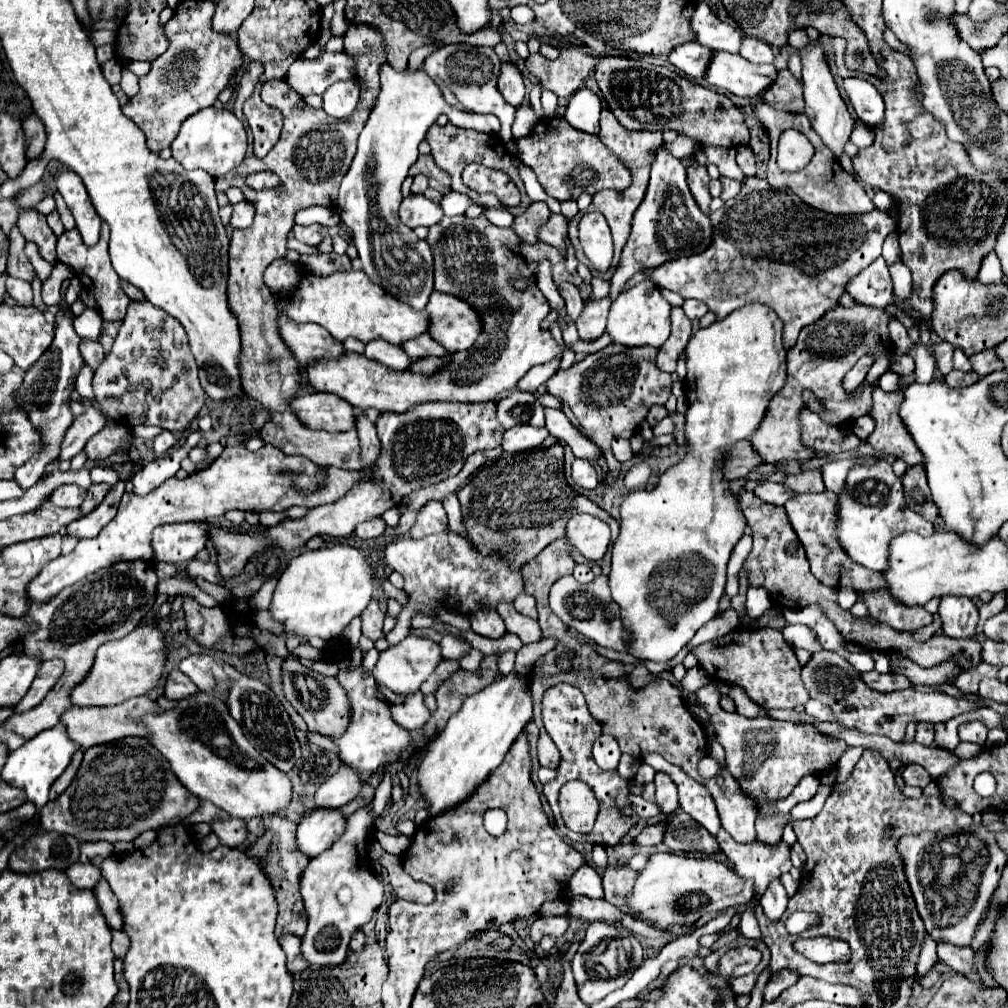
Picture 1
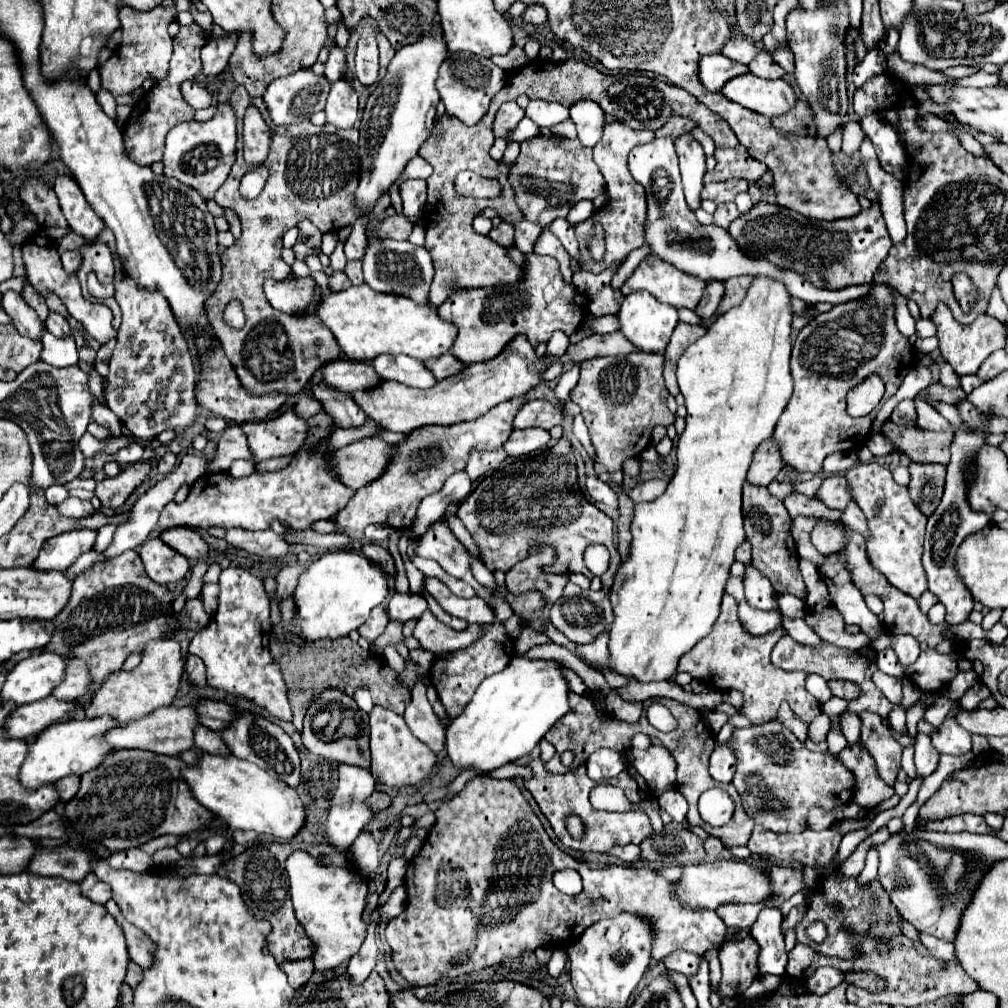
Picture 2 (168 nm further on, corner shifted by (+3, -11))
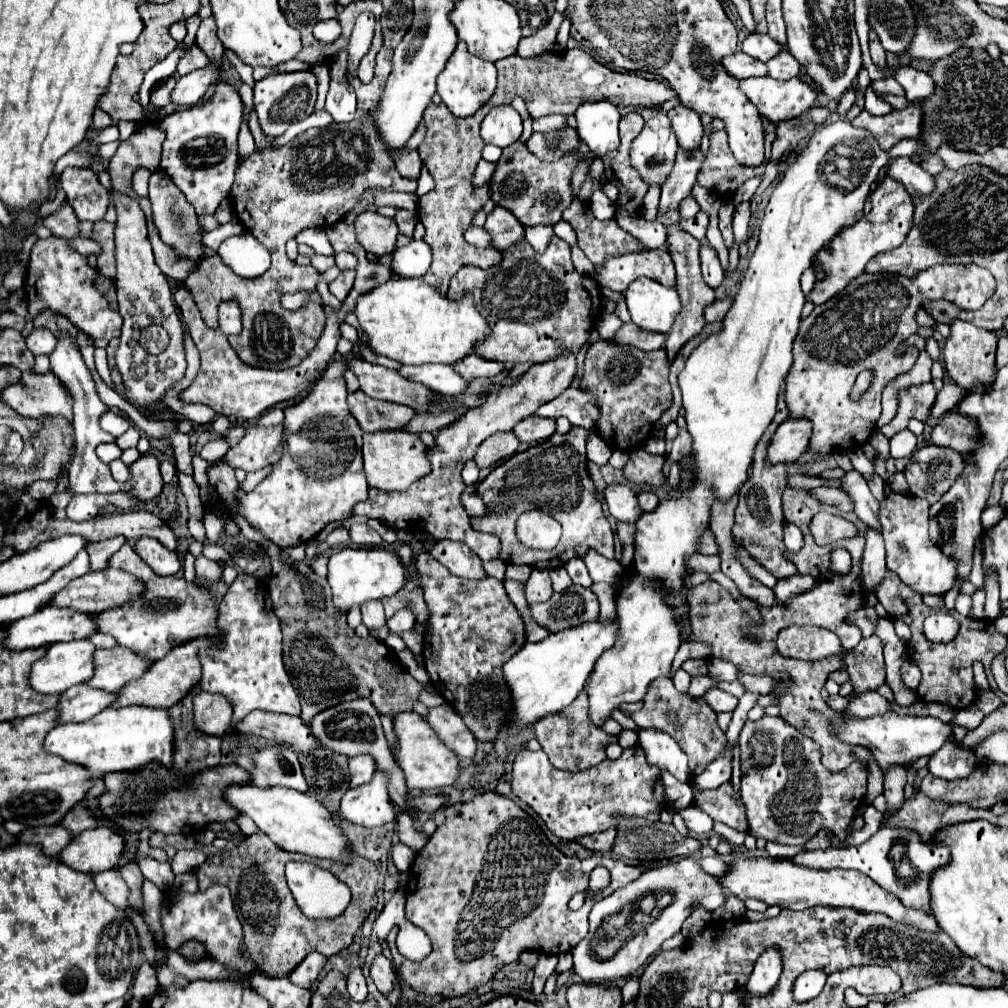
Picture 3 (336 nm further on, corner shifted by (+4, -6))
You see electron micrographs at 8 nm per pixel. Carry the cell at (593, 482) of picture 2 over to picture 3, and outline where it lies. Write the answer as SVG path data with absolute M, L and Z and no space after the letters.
M607 484L605 486L605 502L615 520L621 522L637 522L641 516L641 508L637 504L635 492L623 484Z

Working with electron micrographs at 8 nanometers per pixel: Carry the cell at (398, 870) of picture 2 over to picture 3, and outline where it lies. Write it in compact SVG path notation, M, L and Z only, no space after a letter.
M361 966L351 968L351 972L347 976L347 990L349 990L349 996L353 1000L357 1000L357 1002L361 1002L361 1000L367 998L367 982L365 982Z

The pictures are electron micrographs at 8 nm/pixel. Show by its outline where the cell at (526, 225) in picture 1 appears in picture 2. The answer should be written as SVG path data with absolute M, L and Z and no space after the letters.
M502 221L498 227L492 227L492 231L488 233L488 237L492 241L496 241L502 247L512 247L512 239L514 239L514 227L506 221Z

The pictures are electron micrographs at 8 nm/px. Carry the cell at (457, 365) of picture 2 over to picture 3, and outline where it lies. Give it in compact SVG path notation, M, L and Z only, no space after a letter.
M469 354L463 360L459 360L455 366L455 372L459 372L461 378L491 378L495 374L499 374L505 366L497 364L497 362L489 362L477 354Z

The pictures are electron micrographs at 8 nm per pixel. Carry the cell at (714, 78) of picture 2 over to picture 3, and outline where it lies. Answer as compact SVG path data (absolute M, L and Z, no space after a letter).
M735 52L731 56L725 56L721 60L725 72L733 78L751 78L751 76L765 76L765 64L761 60L753 60L749 58L745 52Z

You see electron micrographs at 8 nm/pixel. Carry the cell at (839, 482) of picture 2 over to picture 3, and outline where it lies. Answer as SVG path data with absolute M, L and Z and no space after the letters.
M851 470L843 474L841 478L841 490L851 498L855 506L855 514L867 524L867 526L877 526L877 500L873 498L865 478L857 472Z

